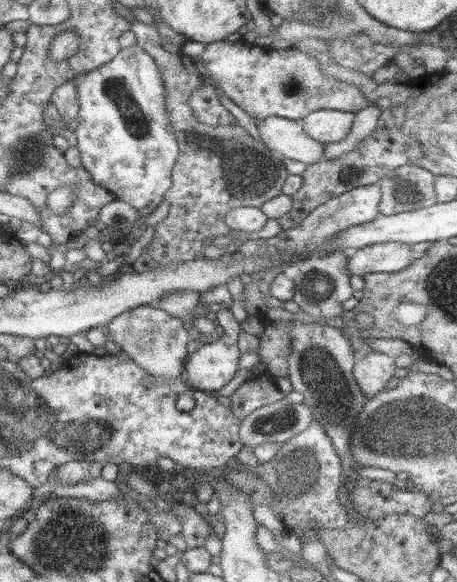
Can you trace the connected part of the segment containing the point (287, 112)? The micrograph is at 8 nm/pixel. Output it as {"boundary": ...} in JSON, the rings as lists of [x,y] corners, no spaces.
{"boundary":[[[220,40],[208,43],[200,60],[208,69],[210,79],[216,81],[224,95],[257,123],[272,117],[301,121],[322,109],[356,114],[372,105],[357,86],[324,76],[318,60],[296,46],[276,50],[243,40]]]}

